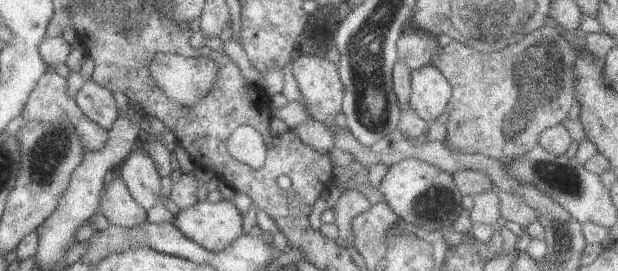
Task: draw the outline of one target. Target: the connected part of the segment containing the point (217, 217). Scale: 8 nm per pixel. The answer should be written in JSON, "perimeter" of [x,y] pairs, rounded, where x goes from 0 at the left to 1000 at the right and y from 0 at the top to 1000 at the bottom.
{"perimeter":[[[369,738],[320,742],[280,793],[278,830],[341,930],[369,911],[392,860],[392,797]]]}

